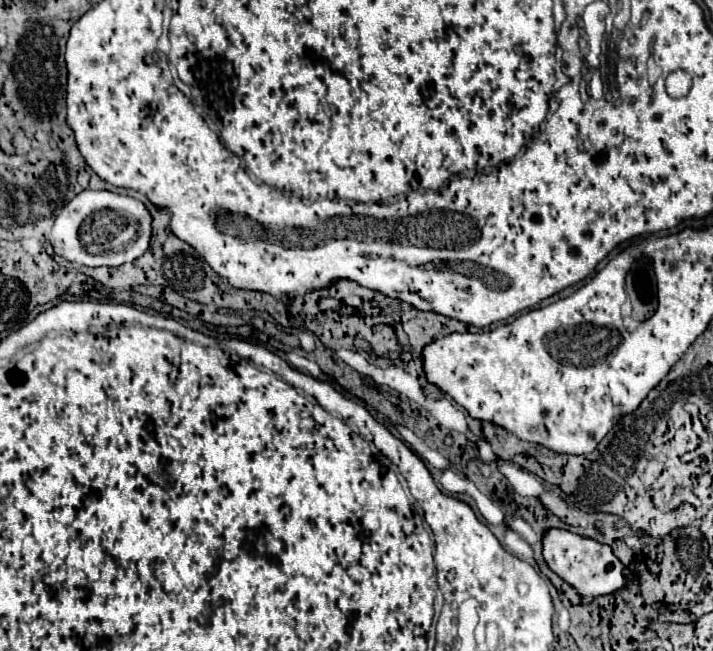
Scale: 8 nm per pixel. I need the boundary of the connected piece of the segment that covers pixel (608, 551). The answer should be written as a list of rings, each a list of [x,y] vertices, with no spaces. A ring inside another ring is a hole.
[[[552,528],[544,534],[544,552],[542,554],[544,554],[544,560],[548,562],[548,566],[562,580],[566,580],[570,586],[574,586],[584,602],[590,602],[592,598],[596,598],[600,594],[612,594],[626,586],[626,578],[622,574],[622,570],[626,566],[614,556],[612,548],[606,544],[598,544],[590,538],[582,538],[578,534]]]

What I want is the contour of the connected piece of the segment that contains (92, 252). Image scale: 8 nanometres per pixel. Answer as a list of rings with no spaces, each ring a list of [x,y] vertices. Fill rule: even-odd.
[[[84,190],[62,208],[48,240],[64,260],[96,268],[122,266],[140,258],[150,248],[150,234],[152,218],[140,200],[106,190]]]

